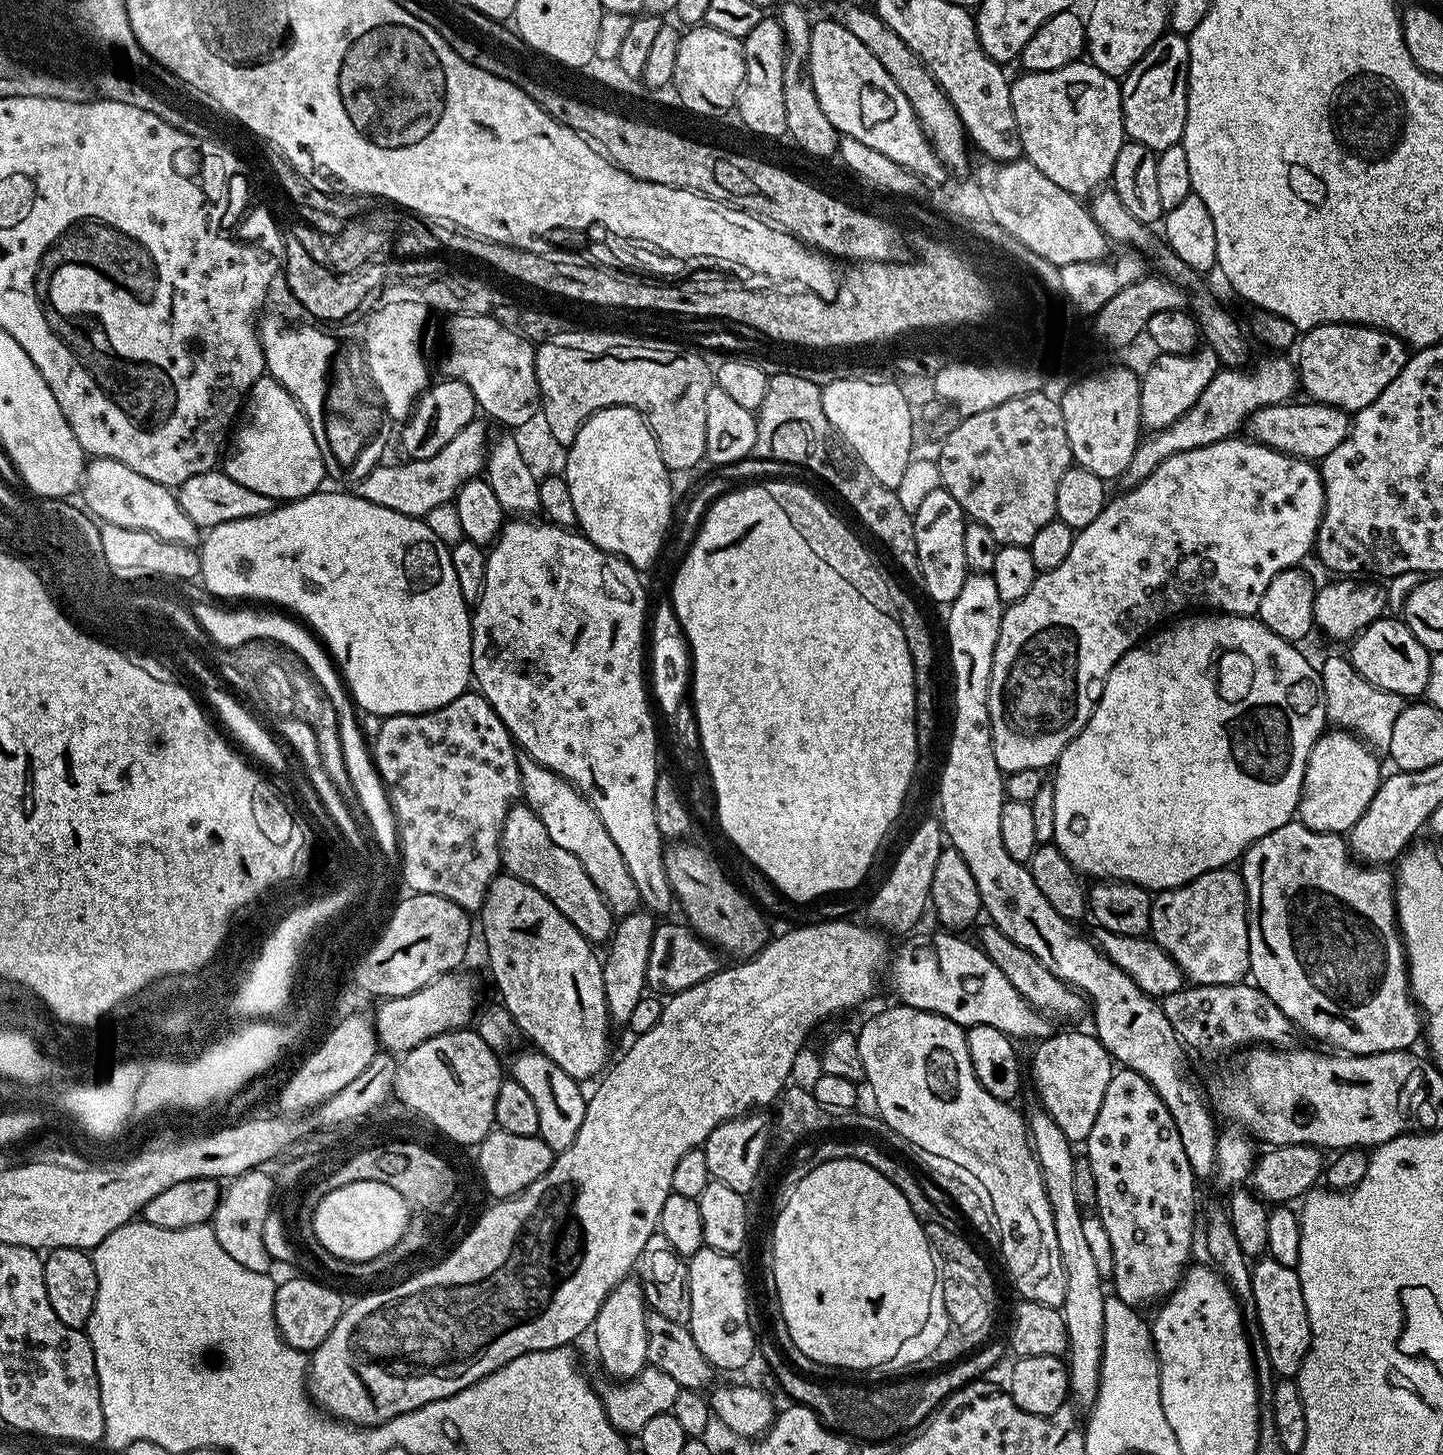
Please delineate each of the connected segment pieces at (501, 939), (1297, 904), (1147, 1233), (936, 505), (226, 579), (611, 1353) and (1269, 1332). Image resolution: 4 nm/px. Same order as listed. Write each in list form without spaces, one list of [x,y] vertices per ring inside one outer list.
[[[497,874],[490,882],[484,905],[481,906],[478,913],[478,919],[480,919],[481,926],[484,927],[484,944],[488,947],[488,964],[492,967],[492,980],[496,983],[496,988],[500,991],[501,998],[504,999],[501,1000],[502,1007],[514,1018],[517,1029],[523,1035],[525,1032],[536,1043],[533,1045],[543,1056],[549,1056],[555,1064],[562,1066],[562,1070],[566,1070],[566,1074],[570,1074],[570,1078],[574,1078],[577,1082],[585,1082],[584,1080],[590,1079],[591,1076],[593,1078],[599,1077],[609,1063],[608,1028],[610,1029],[610,1021],[608,1019],[604,983],[602,982],[602,960],[599,955],[596,957],[592,953],[592,948],[588,945],[589,937],[583,932],[579,932],[575,924],[571,924],[557,910],[554,902],[550,902],[538,890],[534,890],[534,886],[530,886],[526,881],[518,879],[517,876],[509,876],[507,874]]]
[[[1293,822],[1278,826],[1266,838],[1254,842],[1242,857],[1244,888],[1248,891],[1248,933],[1250,934],[1251,979],[1262,989],[1266,998],[1290,1018],[1301,1033],[1309,1032],[1316,1040],[1333,1044],[1333,1049],[1354,1056],[1373,1056],[1379,1052],[1403,1052],[1411,1049],[1416,1039],[1422,1036],[1422,1013],[1412,998],[1408,986],[1408,961],[1404,954],[1404,942],[1396,918],[1396,885],[1393,873],[1384,866],[1361,866],[1354,859],[1347,839],[1334,832],[1315,832],[1306,825]]]
[[[1121,1067],[1113,1071],[1110,1086],[1102,1098],[1102,1110],[1094,1118],[1094,1130],[1086,1141],[1086,1155],[1093,1167],[1097,1182],[1095,1215],[1106,1226],[1106,1235],[1114,1250],[1114,1270],[1110,1284],[1114,1295],[1132,1308],[1143,1309],[1143,1304],[1159,1305],[1168,1299],[1189,1267],[1192,1256],[1192,1235],[1196,1232],[1196,1184],[1198,1178],[1190,1170],[1186,1150],[1182,1150],[1182,1138],[1178,1138],[1178,1126],[1170,1118],[1170,1110],[1158,1098],[1142,1074]]]
[[[942,486],[922,501],[922,506],[912,517],[914,522],[914,542],[916,557],[920,567],[919,583],[924,583],[928,596],[936,604],[947,606],[958,598],[958,590],[962,590],[962,582],[970,575],[966,562],[966,554],[962,551],[962,534],[966,517],[962,506]]]
[[[317,490],[311,492],[309,496],[303,496],[301,500],[289,500],[281,503],[279,506],[273,506],[266,514],[258,514],[252,518],[238,518],[234,522],[222,522],[218,526],[207,529],[198,544],[200,554],[199,579],[202,581],[202,587],[205,593],[212,595],[213,592],[214,595],[221,596],[224,600],[220,600],[224,602],[232,602],[228,600],[269,600],[272,604],[281,604],[282,607],[289,608],[289,610],[284,610],[299,617],[299,619],[322,641],[323,647],[327,649],[331,659],[338,665],[338,671],[346,685],[347,691],[350,693],[357,709],[359,709],[361,713],[369,712],[370,714],[376,714],[380,717],[397,716],[398,714],[422,714],[423,712],[433,712],[442,706],[446,706],[450,702],[454,702],[454,698],[458,698],[463,692],[469,691],[470,681],[473,679],[472,617],[470,615],[470,605],[462,598],[462,590],[458,590],[458,577],[454,575],[454,562],[450,562],[449,545],[443,544],[439,538],[434,535],[434,530],[430,530],[430,526],[424,523],[423,519],[415,516],[407,516],[406,514],[398,514],[398,510],[386,510],[386,506],[378,506],[374,502],[366,502],[366,498],[357,496],[348,490],[340,490],[344,492],[324,491],[325,490]]]
[[[625,1278],[616,1284],[596,1315],[596,1352],[600,1355],[600,1364],[616,1382],[629,1381],[648,1364],[646,1358],[646,1318],[650,1309],[644,1302],[644,1291],[636,1278]]]
[[[1260,1258],[1251,1265],[1252,1295],[1250,1303],[1256,1307],[1256,1320],[1260,1323],[1259,1339],[1264,1341],[1266,1354],[1270,1354],[1270,1366],[1280,1378],[1295,1378],[1312,1341],[1310,1318],[1306,1302],[1302,1298],[1302,1282],[1296,1268],[1282,1266],[1271,1258]]]

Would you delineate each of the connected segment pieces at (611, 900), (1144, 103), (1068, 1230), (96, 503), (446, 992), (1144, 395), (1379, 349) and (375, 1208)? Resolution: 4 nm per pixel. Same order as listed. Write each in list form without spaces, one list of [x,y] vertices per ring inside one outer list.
[[[529,758],[520,760],[520,787],[528,807],[534,814],[538,814],[542,826],[546,826],[546,834],[550,834],[550,838],[554,838],[562,850],[570,850],[570,854],[582,862],[582,870],[590,874],[590,882],[598,886],[613,913],[621,917],[637,911],[641,907],[638,886],[634,886],[630,870],[626,870],[622,850],[614,846],[614,838],[606,834],[602,818],[598,818],[594,806],[590,806],[580,789],[569,780],[563,780],[558,773]]]
[[[1165,34],[1142,54],[1142,58],[1122,78],[1120,86],[1122,98],[1122,118],[1124,135],[1131,143],[1141,144],[1157,154],[1166,151],[1170,146],[1181,143],[1186,126],[1188,109],[1188,41],[1180,34]]]
[[[1035,1106],[1026,1112],[1026,1123],[1028,1125],[1028,1139],[1032,1141],[1032,1151],[1036,1153],[1036,1160],[1044,1175],[1046,1186],[1046,1198],[1050,1198],[1050,1210],[1054,1214],[1054,1235],[1058,1238],[1058,1254],[1062,1254],[1062,1270],[1066,1278],[1066,1298],[1062,1305],[1066,1330],[1068,1331],[1068,1350],[1066,1363],[1068,1365],[1068,1390],[1070,1400],[1077,1409],[1091,1409],[1092,1403],[1096,1400],[1098,1386],[1100,1385],[1100,1363],[1102,1362],[1102,1310],[1104,1309],[1104,1298],[1106,1295],[1105,1277],[1098,1274],[1098,1265],[1094,1263],[1094,1253],[1086,1242],[1086,1233],[1082,1230],[1082,1222],[1085,1213],[1082,1211],[1078,1199],[1074,1196],[1074,1164],[1076,1156],[1072,1148],[1073,1141],[1062,1134],[1058,1122],[1050,1118],[1050,1114],[1042,1106]]]
[[[93,457],[87,461],[84,469],[84,479],[82,481],[82,493],[84,492],[83,507],[99,521],[114,526],[126,526],[128,530],[146,530],[146,534],[154,534],[168,542],[175,544],[195,545],[201,539],[201,529],[196,527],[190,518],[186,518],[185,511],[176,500],[175,493],[163,484],[151,482],[150,478],[145,478],[138,474],[136,470],[130,469],[125,463],[118,462],[117,459],[102,459]]]
[[[460,970],[447,972],[434,978],[434,982],[422,986],[422,990],[414,990],[414,994],[381,999],[377,1003],[380,1005],[377,1006],[376,1012],[374,1011],[379,1047],[388,1054],[403,1054],[414,1050],[414,1046],[422,1046],[422,1042],[435,1036],[467,1029],[478,1012],[476,984],[462,973]]]
[[[1207,346],[1199,347],[1190,356],[1159,353],[1155,358],[1141,375],[1139,396],[1141,425],[1150,432],[1168,428],[1190,410],[1221,367],[1214,350]]]
[[[1323,324],[1317,328],[1311,328],[1303,333],[1298,340],[1298,351],[1294,356],[1294,363],[1298,369],[1298,384],[1305,392],[1309,401],[1317,404],[1329,404],[1342,411],[1355,414],[1360,412],[1374,398],[1398,378],[1402,366],[1406,366],[1410,352],[1403,340],[1399,340],[1394,334],[1384,331],[1383,328],[1371,328],[1365,324]]]
[[[350,1182],[330,1190],[311,1209],[313,1234],[338,1259],[362,1263],[386,1255],[406,1234],[409,1201],[386,1182]]]

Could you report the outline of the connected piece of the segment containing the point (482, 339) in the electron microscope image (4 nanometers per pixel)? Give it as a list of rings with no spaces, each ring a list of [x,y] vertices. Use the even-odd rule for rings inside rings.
[[[456,314],[449,320],[452,321],[448,324],[448,353],[444,356],[443,375],[449,380],[466,382],[474,394],[477,409],[489,421],[505,424],[508,427],[505,429],[515,430],[534,417],[540,404],[540,387],[532,341],[492,314]]]

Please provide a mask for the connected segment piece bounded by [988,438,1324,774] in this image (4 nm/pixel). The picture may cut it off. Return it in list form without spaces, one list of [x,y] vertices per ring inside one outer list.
[[[1251,438],[1240,439],[1219,440],[1210,446],[1174,454],[1166,458],[1166,462],[1159,464],[1138,486],[1121,491],[1121,496],[1116,496],[1113,500],[1111,497],[1105,503],[1102,514],[1098,514],[1098,518],[1094,518],[1090,526],[1076,532],[1074,546],[1070,546],[1070,554],[1066,554],[1064,561],[1054,566],[1054,570],[1039,573],[1034,586],[1030,586],[1030,590],[1026,590],[1026,594],[1018,598],[1018,602],[1005,607],[988,687],[992,749],[1001,772],[1007,774],[1031,768],[1051,769],[1060,759],[1062,750],[1066,750],[1066,746],[1086,726],[1092,711],[1096,709],[1097,700],[1104,693],[1104,679],[1110,674],[1118,658],[1122,658],[1122,654],[1129,652],[1153,630],[1159,629],[1169,618],[1179,617],[1189,610],[1215,610],[1220,614],[1255,617],[1260,610],[1262,594],[1266,594],[1266,586],[1270,586],[1271,579],[1282,570],[1305,563],[1303,560],[1315,549],[1318,526],[1324,513],[1324,483],[1319,467],[1311,460],[1287,456],[1284,452],[1257,444]]]

